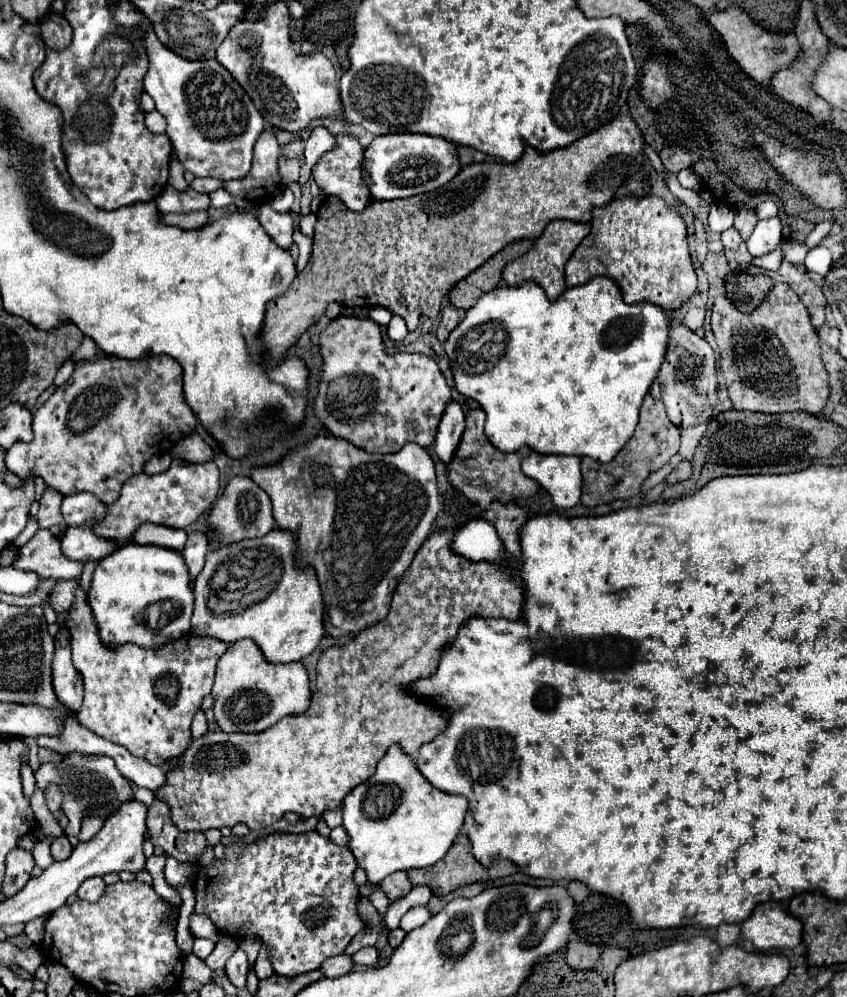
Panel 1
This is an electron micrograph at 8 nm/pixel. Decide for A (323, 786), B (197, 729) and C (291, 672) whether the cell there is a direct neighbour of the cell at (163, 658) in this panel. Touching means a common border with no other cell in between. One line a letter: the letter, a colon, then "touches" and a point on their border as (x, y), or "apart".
A: touches (185, 749)
B: touches (191, 724)
C: touches (215, 668)

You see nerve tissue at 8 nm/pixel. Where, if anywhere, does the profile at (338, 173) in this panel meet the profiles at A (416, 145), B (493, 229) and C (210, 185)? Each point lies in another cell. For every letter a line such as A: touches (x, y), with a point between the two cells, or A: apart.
A: touches (362, 176)
B: touches (345, 205)
C: apart

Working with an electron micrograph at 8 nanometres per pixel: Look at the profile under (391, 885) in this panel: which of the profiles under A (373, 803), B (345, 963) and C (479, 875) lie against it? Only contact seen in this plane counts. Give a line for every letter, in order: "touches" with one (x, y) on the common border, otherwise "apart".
A: touches (391, 873)
B: apart
C: touches (409, 878)

